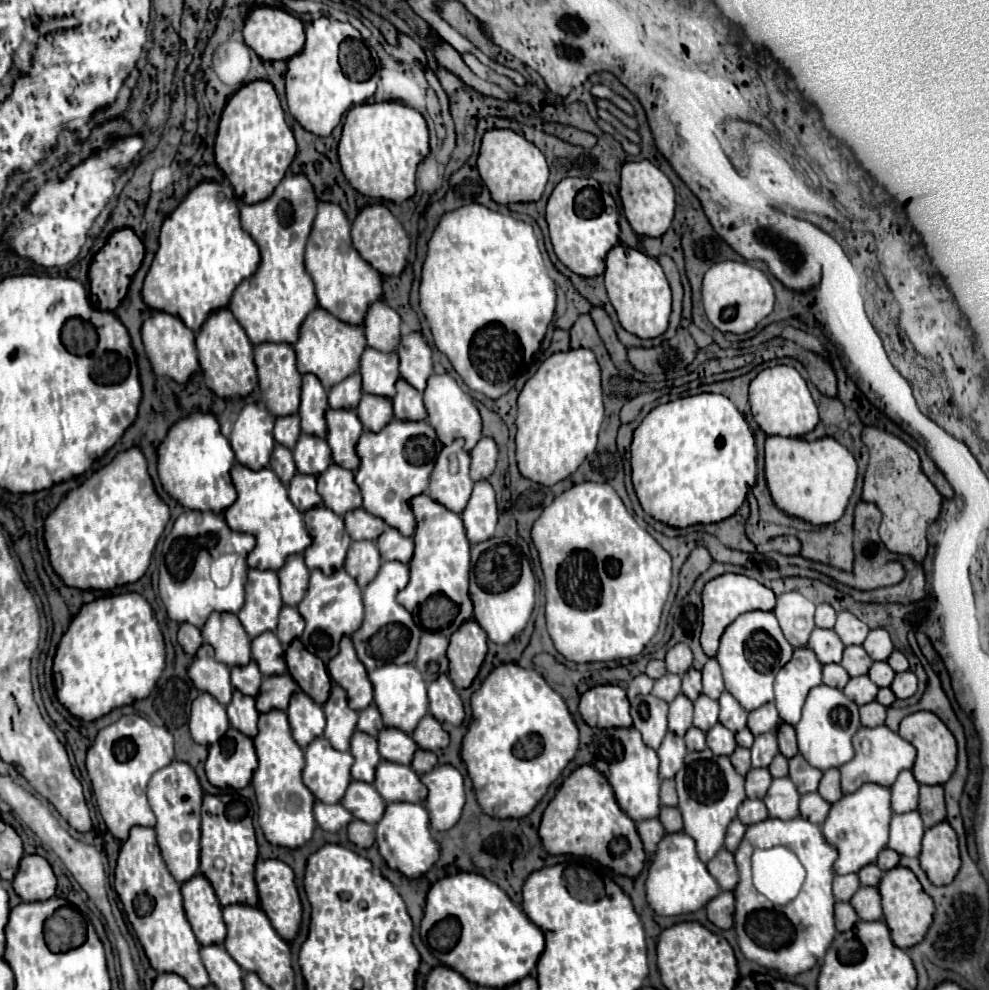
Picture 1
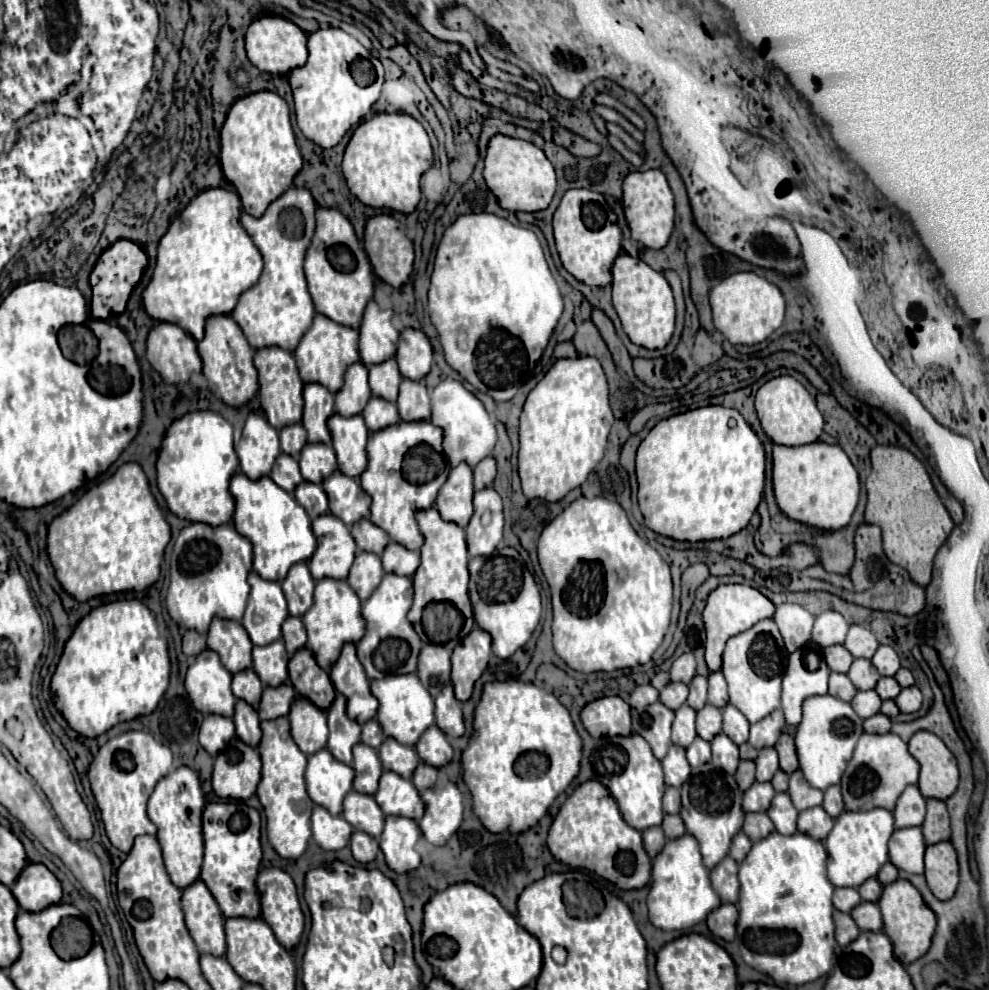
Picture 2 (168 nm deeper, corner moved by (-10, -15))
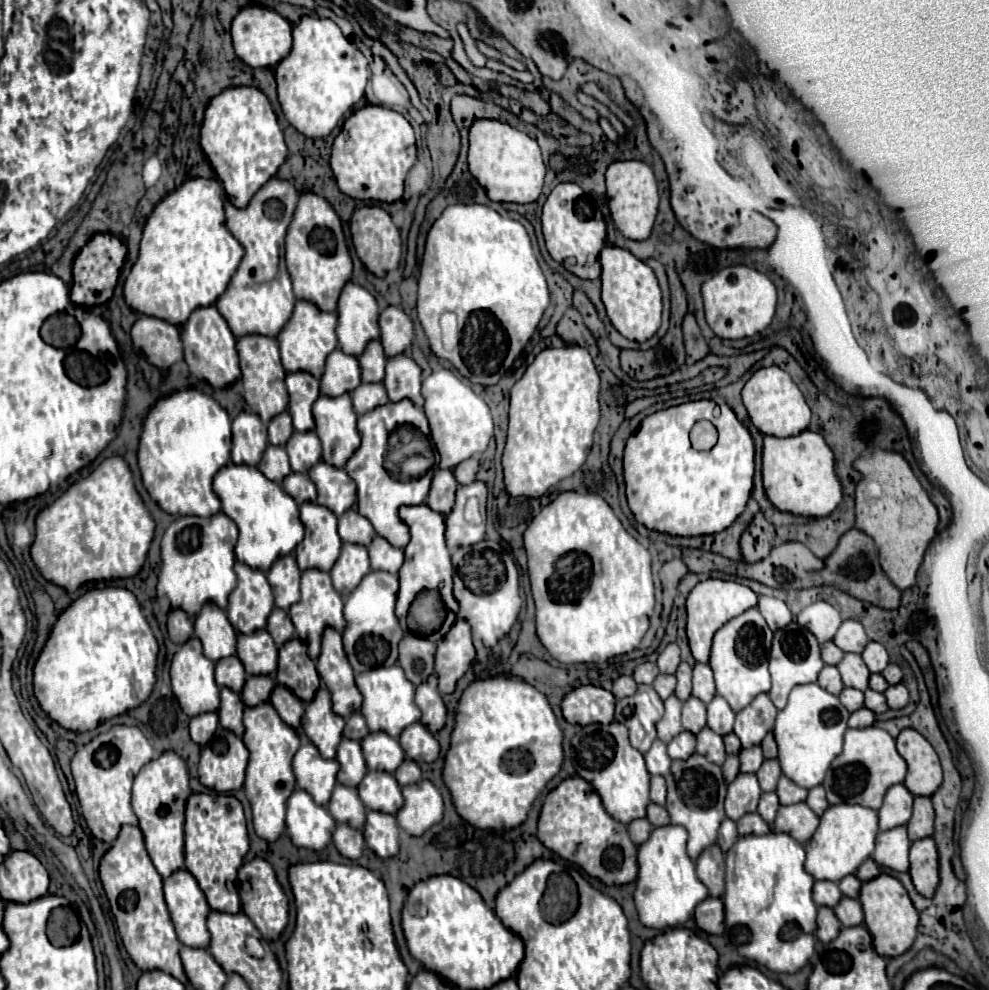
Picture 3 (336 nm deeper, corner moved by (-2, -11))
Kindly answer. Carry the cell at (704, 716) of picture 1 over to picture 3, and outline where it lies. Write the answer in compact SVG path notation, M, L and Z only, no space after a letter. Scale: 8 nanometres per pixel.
M688 698L682 708L682 726L684 730L698 734L706 726L706 704L698 698Z

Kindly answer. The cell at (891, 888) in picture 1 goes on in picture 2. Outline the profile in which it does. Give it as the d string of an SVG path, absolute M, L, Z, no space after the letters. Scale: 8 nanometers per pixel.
M898 878L892 884L886 884L882 888L880 898L878 898L878 906L880 906L880 912L882 912L884 932L892 940L894 956L896 956L896 960L900 960L900 964L908 966L914 960L918 960L924 952L928 952L934 930L936 930L936 916L926 906L920 892L908 880Z

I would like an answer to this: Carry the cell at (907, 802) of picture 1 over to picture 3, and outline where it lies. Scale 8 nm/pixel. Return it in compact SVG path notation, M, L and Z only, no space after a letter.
M894 784L886 792L884 804L878 810L880 830L890 830L890 828L908 824L908 820L912 816L912 800L914 800L914 796L908 792L908 788L904 784Z

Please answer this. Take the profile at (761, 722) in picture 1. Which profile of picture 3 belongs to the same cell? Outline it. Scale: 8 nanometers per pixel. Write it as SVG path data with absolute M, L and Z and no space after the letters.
M760 694L748 704L744 710L736 714L734 734L740 738L742 748L750 748L754 744L760 744L764 736L774 728L776 720L776 706L768 698L768 694Z

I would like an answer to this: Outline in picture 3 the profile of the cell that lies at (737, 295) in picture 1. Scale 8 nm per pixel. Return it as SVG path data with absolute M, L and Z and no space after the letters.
M728 266L716 272L710 280L702 284L702 298L706 320L712 332L720 338L746 338L762 332L774 318L776 310L776 286L774 282L748 266Z

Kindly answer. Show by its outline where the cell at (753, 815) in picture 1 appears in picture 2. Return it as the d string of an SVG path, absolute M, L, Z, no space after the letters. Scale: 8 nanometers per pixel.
M746 814L742 822L742 832L752 840L762 840L764 836L774 832L774 824L768 818L768 814Z

